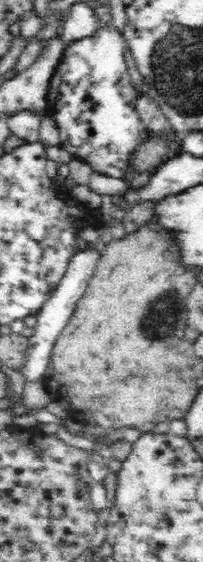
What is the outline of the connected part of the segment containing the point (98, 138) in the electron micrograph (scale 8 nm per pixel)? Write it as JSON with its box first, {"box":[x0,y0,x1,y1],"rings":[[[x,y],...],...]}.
{"box":[47,23,146,178],"rings":[[[112,23],[96,27],[91,35],[67,42],[47,92],[47,107],[56,121],[63,147],[75,158],[90,163],[94,172],[116,178],[126,176],[131,154],[146,135],[137,111],[139,93],[128,74],[126,48],[124,35]]]}

